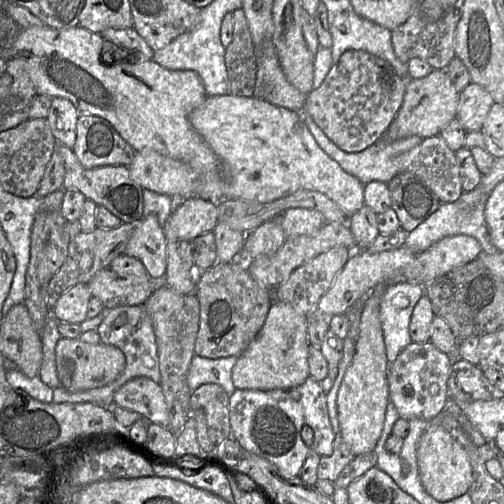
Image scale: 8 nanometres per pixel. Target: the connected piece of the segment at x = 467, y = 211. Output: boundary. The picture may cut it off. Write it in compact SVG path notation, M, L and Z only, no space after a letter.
M476 188L470 192L463 192L455 202L447 204L440 203L440 206L433 214L414 230L409 233L407 232L404 246L413 252L423 252L445 237L468 235L474 237L479 242L483 252L500 252L494 248L489 237L484 215L485 203L486 197L481 196Z

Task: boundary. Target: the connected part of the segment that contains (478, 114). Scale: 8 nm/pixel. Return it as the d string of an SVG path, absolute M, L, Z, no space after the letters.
M471 82L459 94L456 119L466 132L481 131L493 104L490 93Z

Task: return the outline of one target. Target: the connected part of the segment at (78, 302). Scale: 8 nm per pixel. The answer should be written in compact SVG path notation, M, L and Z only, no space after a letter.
M88 283L76 284L60 296L51 309L51 315L58 322L81 324L87 319L87 309L91 297Z

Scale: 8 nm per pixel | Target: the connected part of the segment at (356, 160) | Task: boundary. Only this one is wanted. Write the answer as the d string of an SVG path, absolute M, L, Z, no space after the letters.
M305 112L302 113L302 120L313 136L319 148L324 151L332 160L336 161L346 173L357 178L362 184L371 181L389 182L398 172L396 157L419 145L423 138L410 136L399 140L391 140L385 135L361 152L349 153L338 148L317 126L313 119Z

